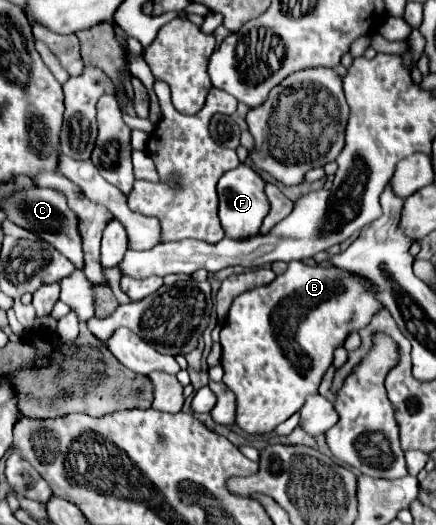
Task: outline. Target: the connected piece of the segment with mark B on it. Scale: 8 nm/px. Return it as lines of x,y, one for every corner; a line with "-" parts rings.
290,262
288,270
274,278
274,282
240,294
228,312
226,324
220,331
222,381
236,394
236,424
240,414
240,428
248,434
268,434
278,424
296,414
304,398
318,392
318,384
334,360
334,350
344,344
352,330
364,328
382,304
366,290
366,282
346,270
318,264
306,266

